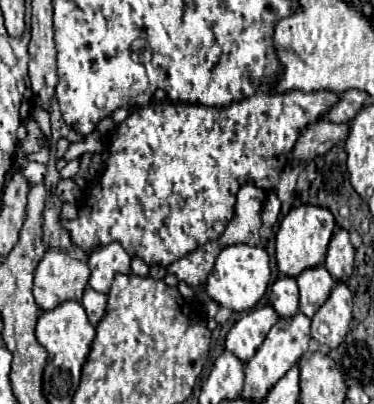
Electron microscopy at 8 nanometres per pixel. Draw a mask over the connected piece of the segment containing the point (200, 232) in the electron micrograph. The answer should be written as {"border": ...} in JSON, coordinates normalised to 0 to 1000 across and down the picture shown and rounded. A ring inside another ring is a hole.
{"border":[[[693,213],[682,238],[655,243],[644,252],[623,252],[618,262],[602,267],[553,267],[553,262],[505,262],[505,257],[452,257],[452,252],[404,252],[393,262],[361,267],[340,297],[329,307],[318,307],[302,332],[297,332],[297,356],[291,356],[291,391],[281,401],[281,426],[259,450],[259,475],[249,475],[243,495],[233,495],[217,515],[211,515],[211,535],[201,545],[174,545],[174,564],[184,569],[195,604],[222,614],[233,629],[243,624],[249,609],[259,604],[297,604],[297,599],[318,599],[345,634],[372,634],[382,639],[393,653],[430,653],[430,658],[452,658],[457,649],[479,644],[484,634],[516,624],[521,614],[543,609],[559,594],[586,589],[586,579],[602,569],[607,550],[623,535],[623,510],[628,510],[628,480],[634,470],[655,455],[655,450],[676,450],[703,470],[730,470],[746,450],[751,436],[751,381],[783,371],[789,347],[799,337],[799,327],[826,312],[832,302],[848,302],[896,252],[901,238],[890,228],[767,228],[767,233],[725,233],[719,213]]]}

